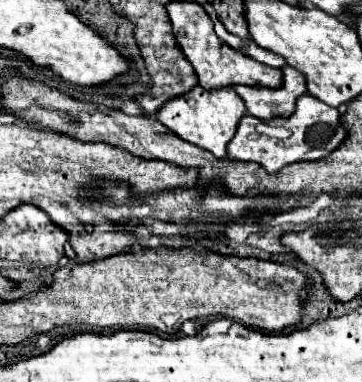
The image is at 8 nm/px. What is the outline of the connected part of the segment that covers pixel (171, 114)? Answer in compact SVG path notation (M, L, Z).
M194 85L186 95L180 95L178 99L168 99L156 113L156 119L166 125L170 131L174 131L178 137L186 139L188 143L194 143L210 153L214 153L218 159L226 157L226 145L234 137L240 117L246 113L246 107L242 99L230 89L216 89L206 91L200 85Z

